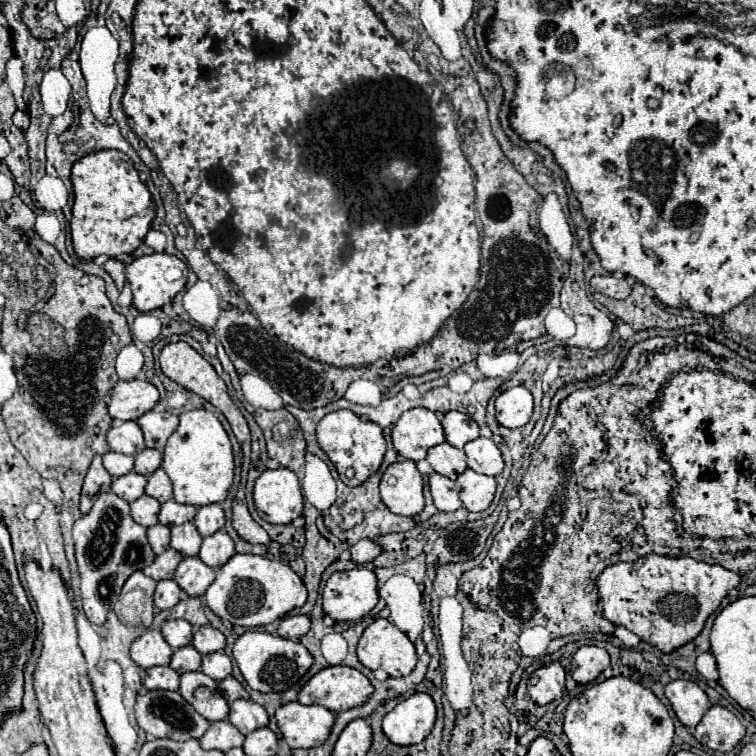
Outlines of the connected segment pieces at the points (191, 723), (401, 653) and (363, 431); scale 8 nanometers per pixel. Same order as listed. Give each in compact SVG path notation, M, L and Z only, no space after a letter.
M170 690L142 692L136 700L134 714L136 714L138 726L146 734L150 734L154 738L170 738L170 740L182 740L182 742L190 740L190 738L200 738L208 730L208 724L210 724L178 692L170 692Z
M376 618L360 636L358 660L368 670L384 670L392 678L402 678L416 668L416 650L392 622Z
M336 410L326 414L318 422L316 434L318 434L320 448L326 452L326 456L334 464L340 480L350 488L364 484L372 474L376 474L386 454L386 440L384 440L382 428L378 424L360 420L350 410Z

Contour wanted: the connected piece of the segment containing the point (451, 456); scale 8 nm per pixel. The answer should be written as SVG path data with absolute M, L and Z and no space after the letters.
M448 442L432 446L428 450L426 460L430 462L430 466L438 474L442 474L442 476L446 476L450 480L456 480L456 476L462 474L468 468L466 466L466 454L464 454L464 450L458 450L454 446L450 446Z

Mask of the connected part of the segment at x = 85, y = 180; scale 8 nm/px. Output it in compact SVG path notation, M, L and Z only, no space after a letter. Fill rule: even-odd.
M98 150L80 158L72 168L74 206L70 220L70 234L74 252L92 260L100 254L118 258L132 254L146 238L150 224L156 216L152 208L152 196L138 178L132 160L120 150Z

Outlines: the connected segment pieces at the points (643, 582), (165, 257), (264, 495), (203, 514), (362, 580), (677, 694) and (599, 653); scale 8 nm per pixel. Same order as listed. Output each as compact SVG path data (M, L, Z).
M648 554L632 564L616 562L608 566L600 574L596 588L606 620L628 628L640 640L670 654L700 634L706 618L720 606L726 592L738 584L740 576L718 564L704 564L688 556L668 558Z
M150 254L136 258L128 268L126 268L126 280L132 288L134 294L134 306L138 312L152 312L162 308L164 304L170 304L178 292L184 290L186 280L188 280L188 268L182 260L170 254Z
M288 468L262 472L254 484L254 504L262 520L270 524L290 524L302 514L298 476Z
M208 504L204 508L198 508L198 514L194 518L194 526L202 536L210 536L210 534L222 530L224 522L226 522L226 518L218 504Z
M368 568L334 572L322 592L322 610L334 622L352 622L378 604L376 576Z
M672 680L666 686L666 698L686 728L694 728L712 706L706 692L690 680Z
M582 646L576 650L574 658L572 658L572 678L578 684L588 684L592 680L598 678L598 674L610 666L610 658L608 652L600 646Z

